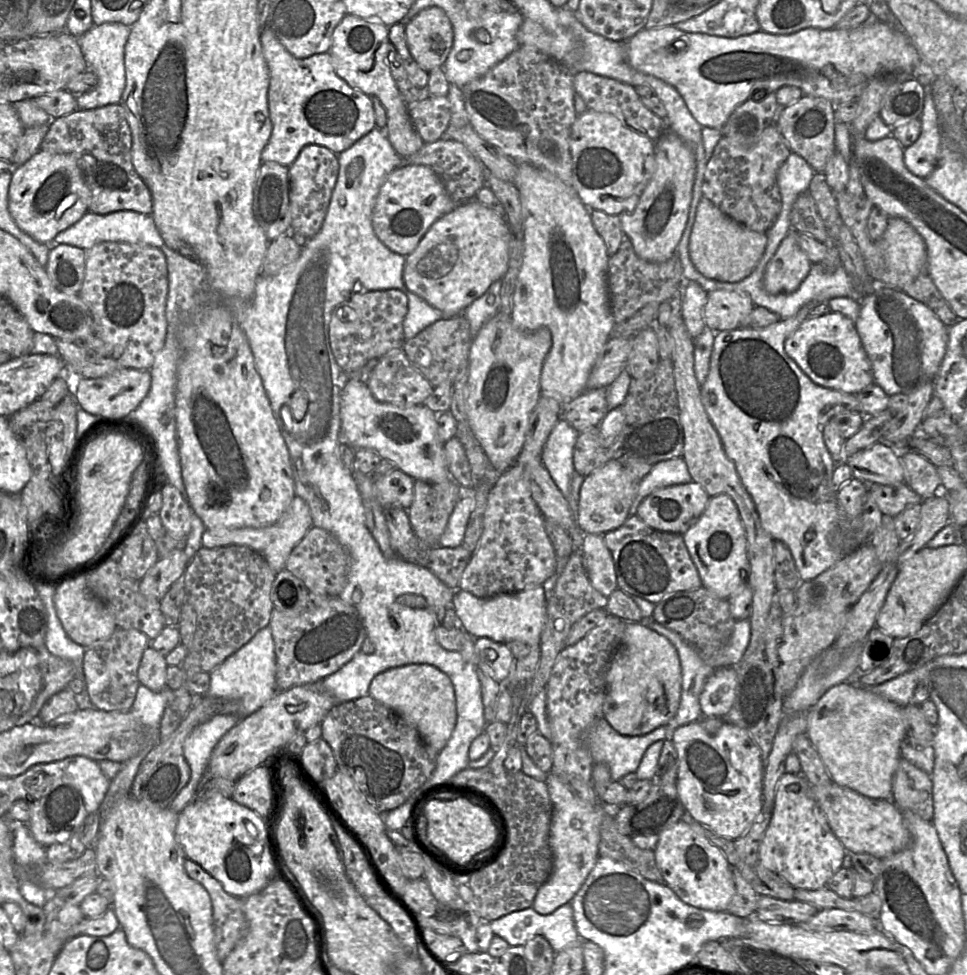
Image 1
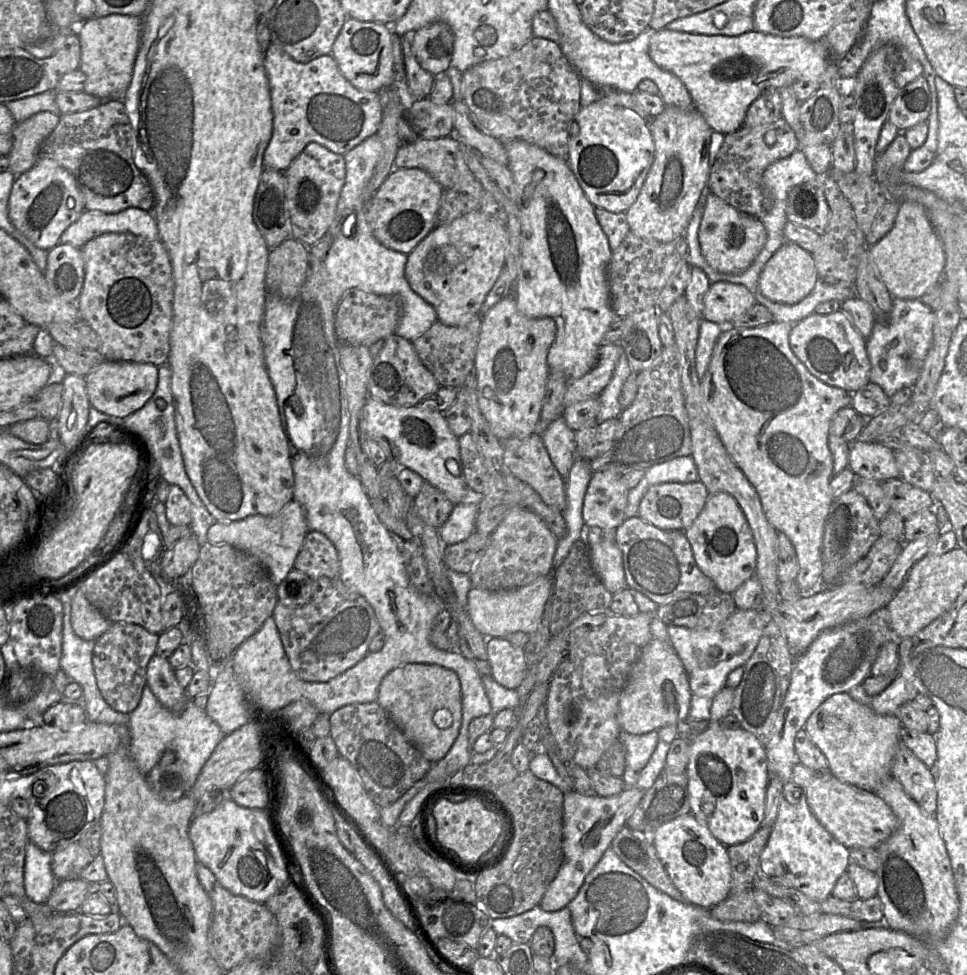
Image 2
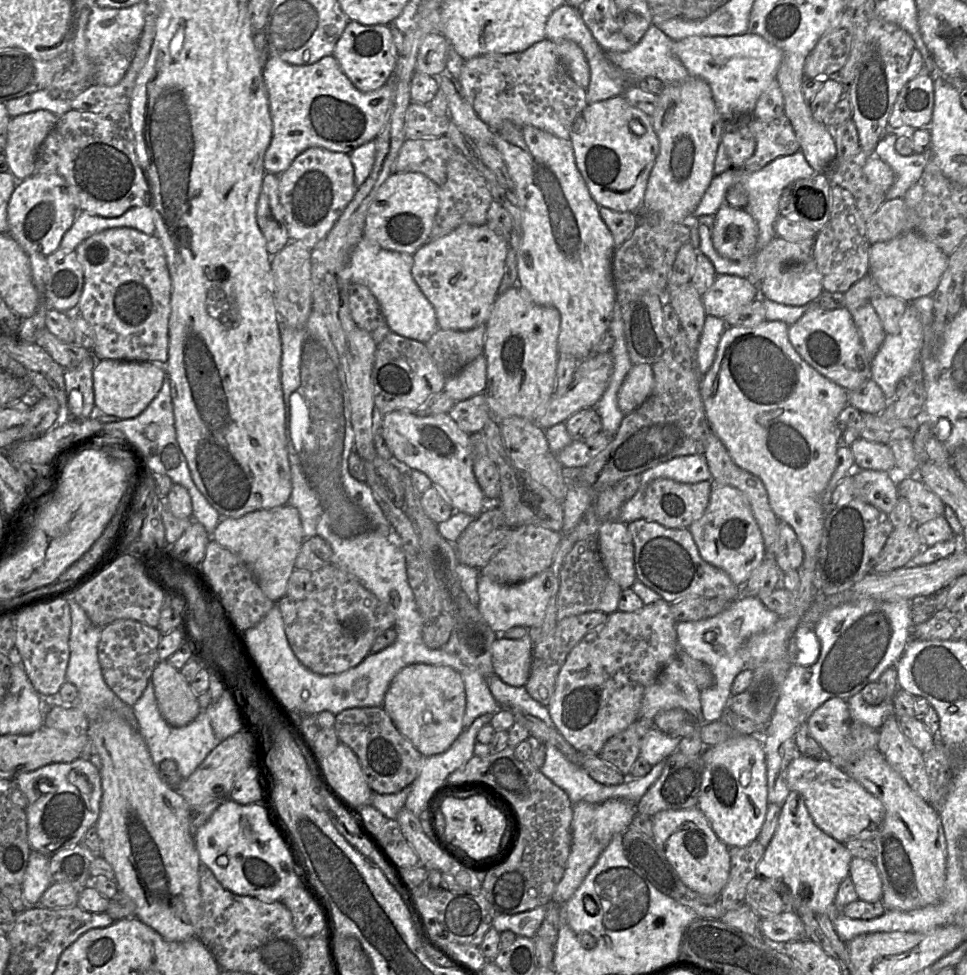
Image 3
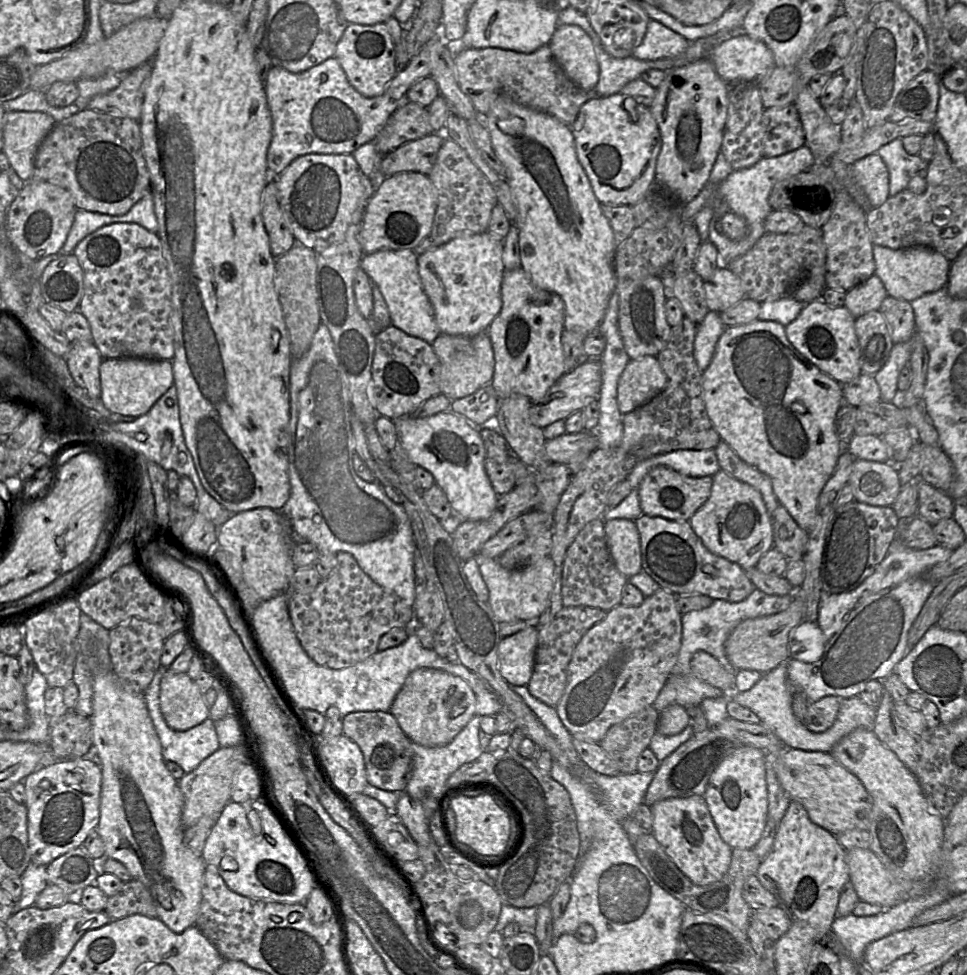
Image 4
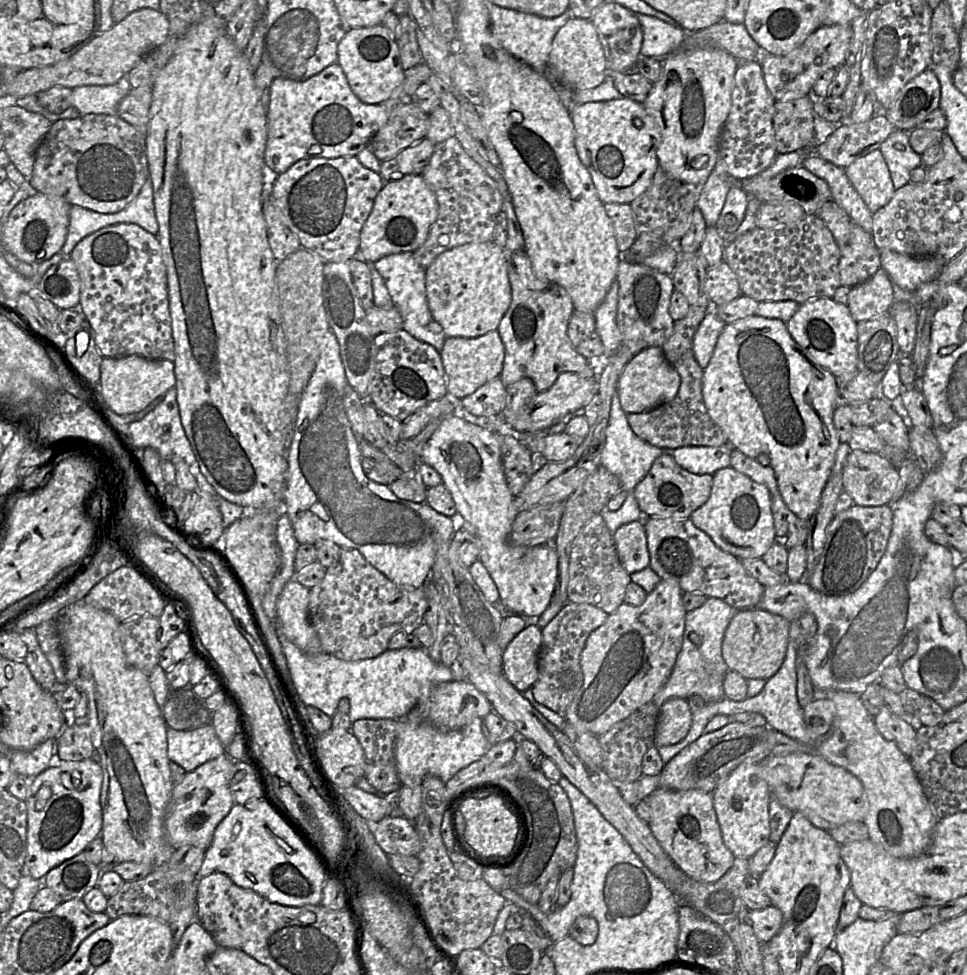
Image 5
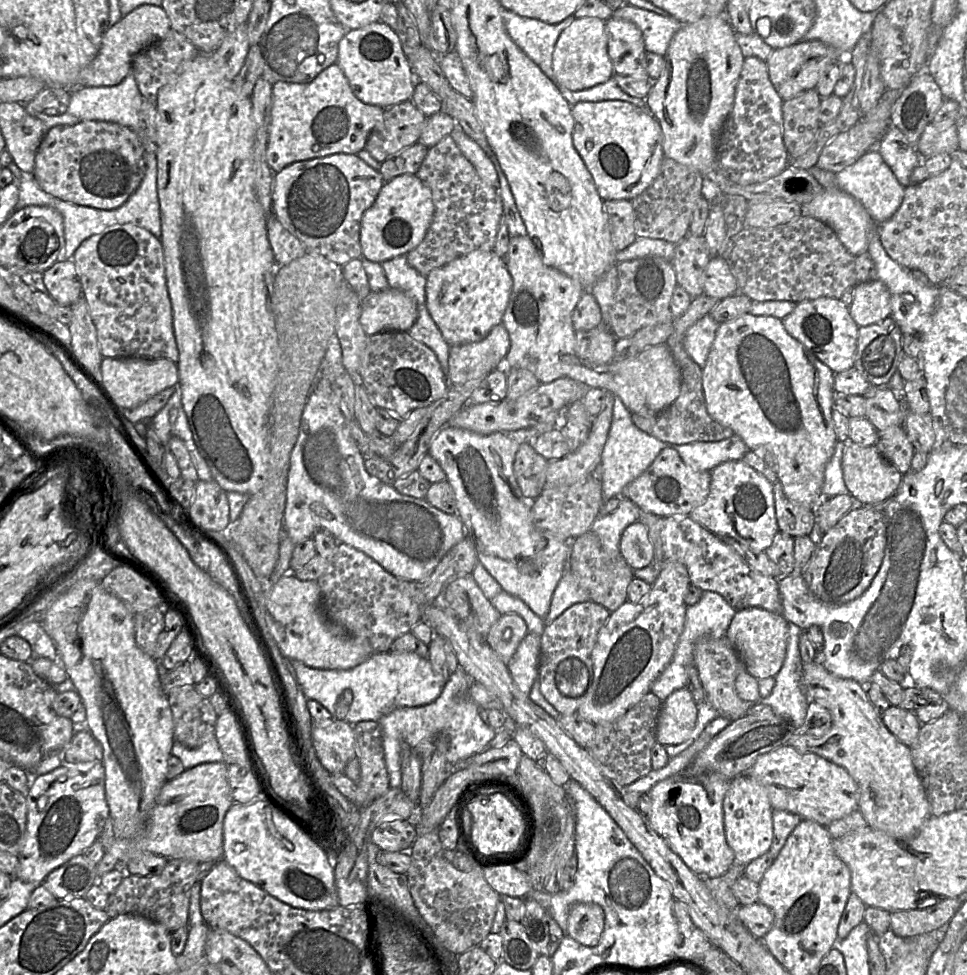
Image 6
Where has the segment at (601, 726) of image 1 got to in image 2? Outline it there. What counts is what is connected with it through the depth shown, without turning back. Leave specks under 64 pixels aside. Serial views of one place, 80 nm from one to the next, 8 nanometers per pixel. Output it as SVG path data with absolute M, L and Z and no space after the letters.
M656 730L642 735L621 731L618 740L626 748L627 768L636 771L641 771L647 765L660 741Z

